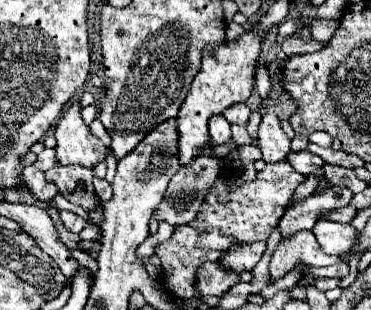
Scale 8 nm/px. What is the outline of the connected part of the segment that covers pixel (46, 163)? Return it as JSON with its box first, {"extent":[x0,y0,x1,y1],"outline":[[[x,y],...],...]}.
{"extent":[34,149,58,171],"outline":[[[44,149],[44,151],[38,155],[36,163],[34,163],[34,167],[44,169],[44,171],[48,171],[48,169],[52,169],[52,167],[56,167],[56,165],[58,165],[58,163],[56,163],[56,159],[54,159],[54,149]]]}

